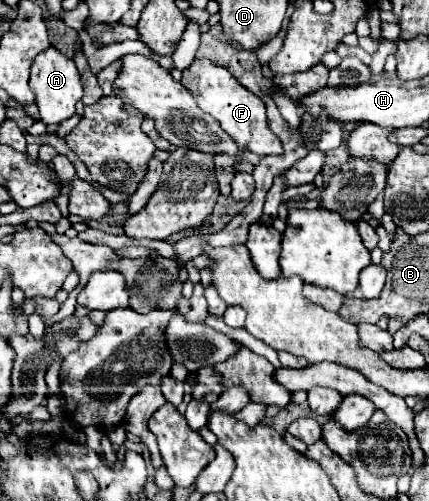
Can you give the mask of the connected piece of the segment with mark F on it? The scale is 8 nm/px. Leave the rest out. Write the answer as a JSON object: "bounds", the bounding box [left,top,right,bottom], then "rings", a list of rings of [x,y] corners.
{"bounds":[181,61,283,157],"rings":[[[193,61],[193,65],[183,71],[181,83],[195,97],[197,105],[203,111],[207,111],[209,115],[213,115],[219,121],[221,129],[225,133],[229,133],[229,137],[233,137],[233,141],[237,143],[241,153],[249,151],[259,157],[283,153],[279,137],[267,125],[263,101],[257,95],[249,93],[243,85],[239,85],[237,79],[225,67],[215,65],[211,61]]]}

